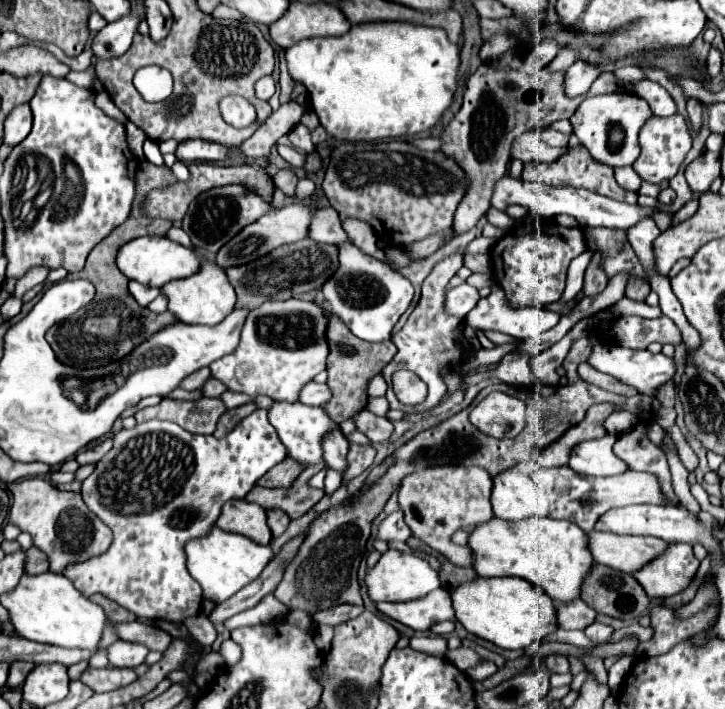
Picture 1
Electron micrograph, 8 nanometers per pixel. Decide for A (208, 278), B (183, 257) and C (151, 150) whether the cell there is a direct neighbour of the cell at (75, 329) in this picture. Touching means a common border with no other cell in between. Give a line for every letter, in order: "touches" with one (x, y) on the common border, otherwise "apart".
A: touches (172, 313)
B: touches (126, 243)
C: touches (153, 163)

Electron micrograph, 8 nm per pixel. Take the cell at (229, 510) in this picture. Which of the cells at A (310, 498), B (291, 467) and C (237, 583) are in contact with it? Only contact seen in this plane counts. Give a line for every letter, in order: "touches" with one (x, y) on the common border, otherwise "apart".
A: touches (256, 503)
B: apart
C: touches (241, 535)

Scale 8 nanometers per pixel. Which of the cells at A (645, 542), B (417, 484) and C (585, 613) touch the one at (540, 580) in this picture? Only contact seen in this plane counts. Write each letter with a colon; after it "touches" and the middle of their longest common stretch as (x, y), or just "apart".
A: touches (588, 550)
B: touches (471, 552)
C: touches (569, 602)

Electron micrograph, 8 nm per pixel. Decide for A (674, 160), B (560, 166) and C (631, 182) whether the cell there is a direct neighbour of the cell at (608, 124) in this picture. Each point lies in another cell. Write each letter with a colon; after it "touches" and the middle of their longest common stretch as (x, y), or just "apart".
A: touches (638, 139)
B: touches (595, 159)
C: touches (622, 165)

